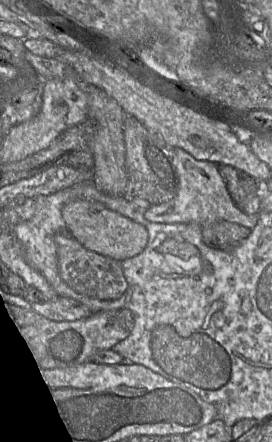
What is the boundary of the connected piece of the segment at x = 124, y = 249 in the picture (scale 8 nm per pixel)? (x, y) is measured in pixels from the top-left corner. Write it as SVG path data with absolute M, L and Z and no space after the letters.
M75 199L68 202L62 209L66 229L85 248L117 261L123 261L140 254L147 246L147 229L132 219L115 212L104 204L87 200Z

